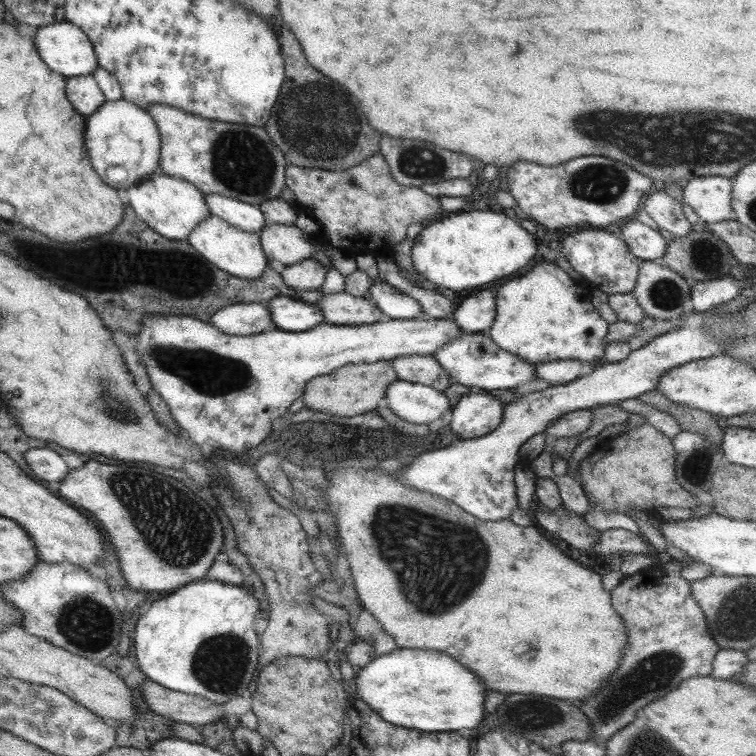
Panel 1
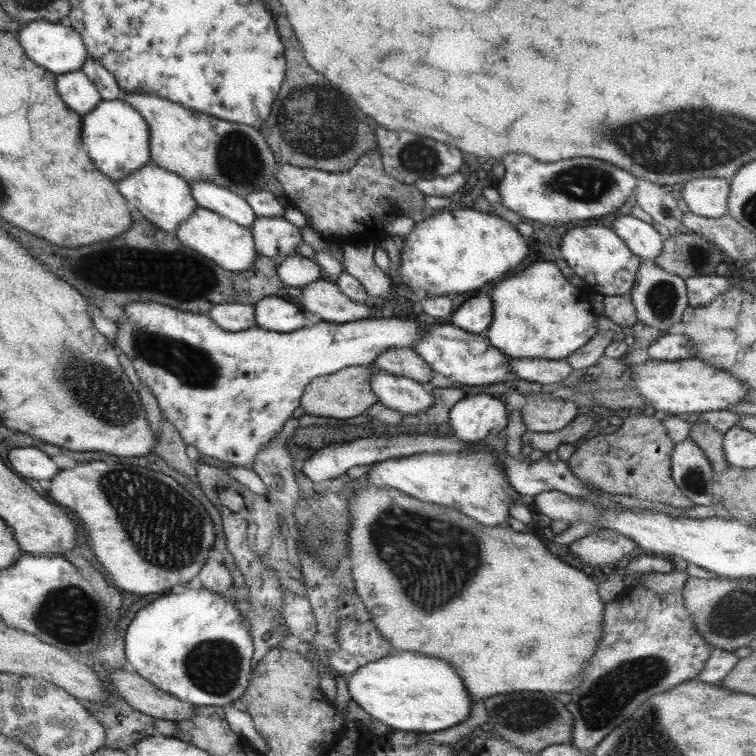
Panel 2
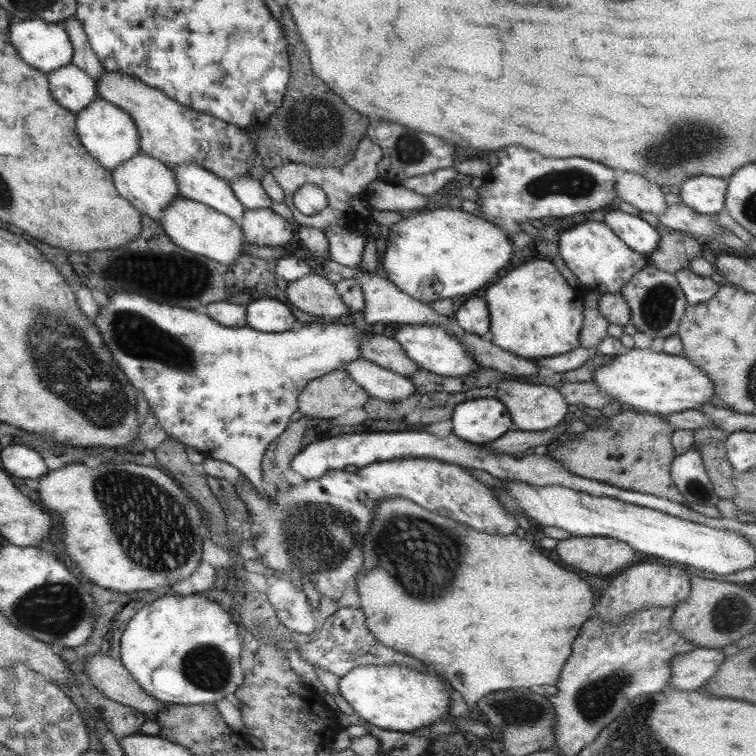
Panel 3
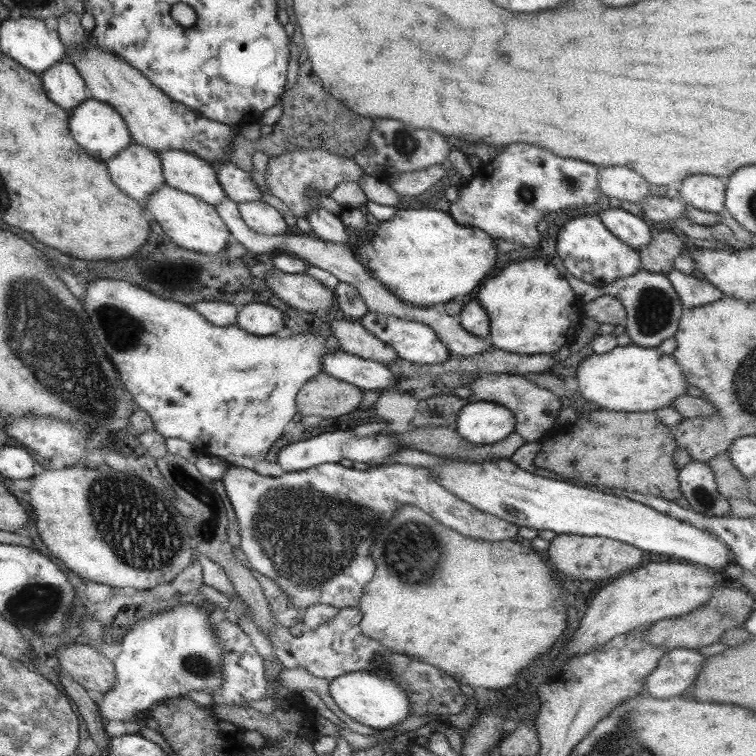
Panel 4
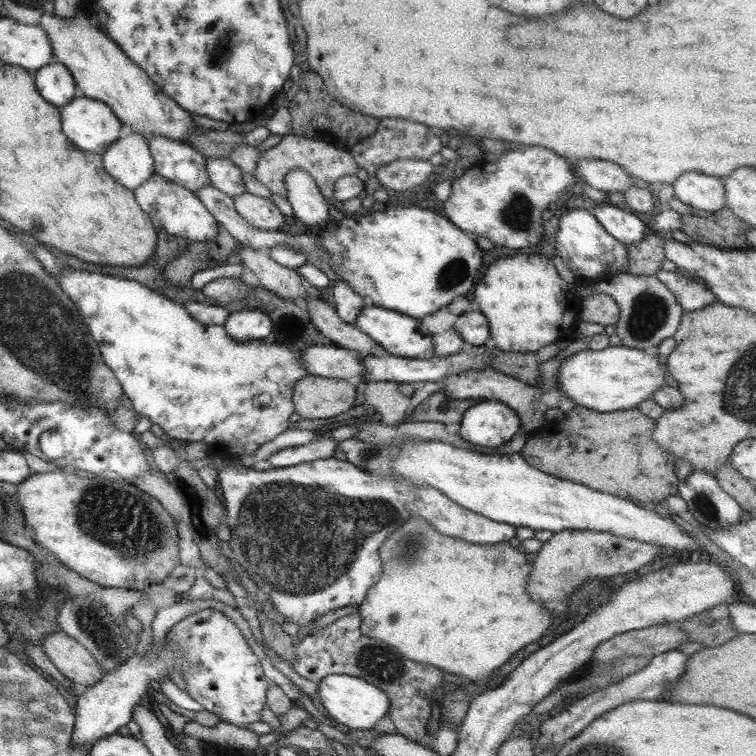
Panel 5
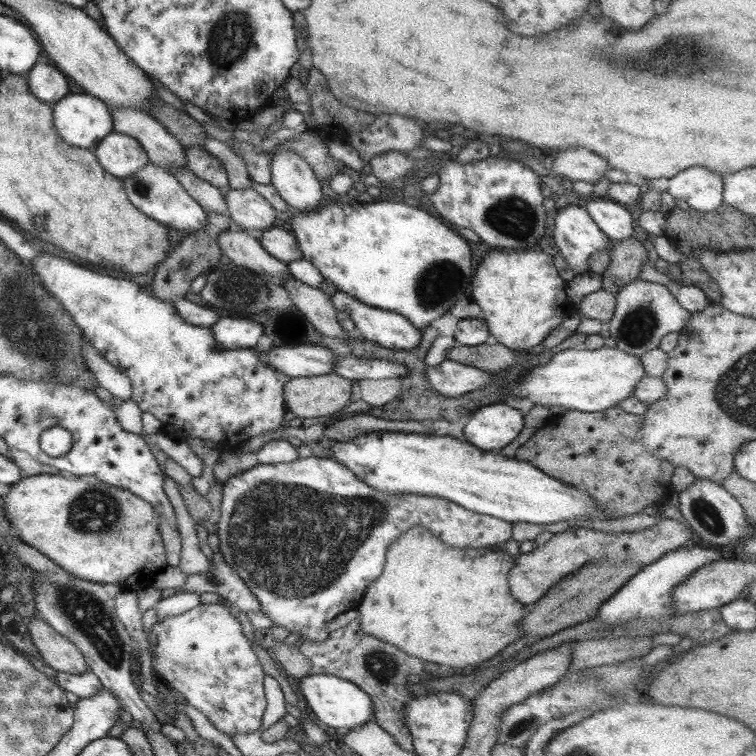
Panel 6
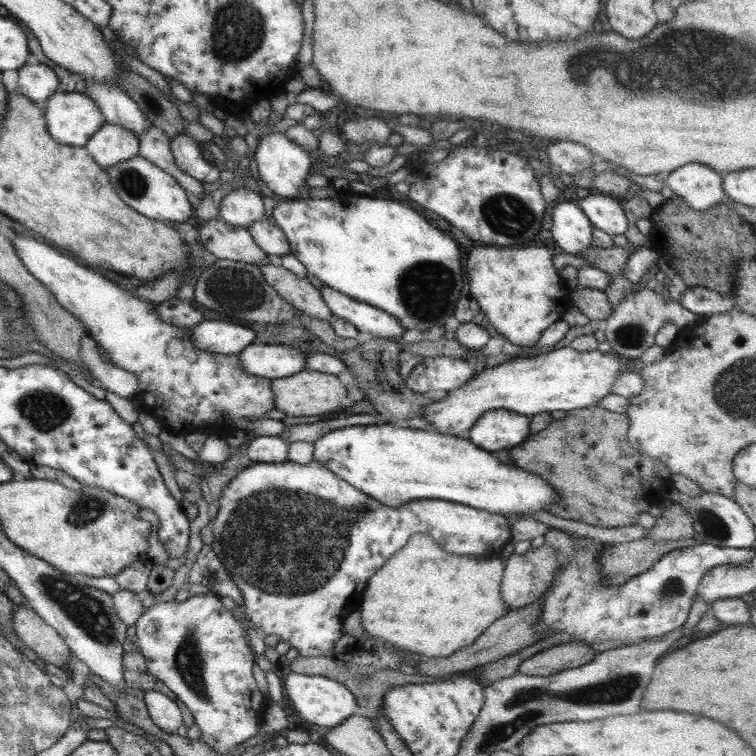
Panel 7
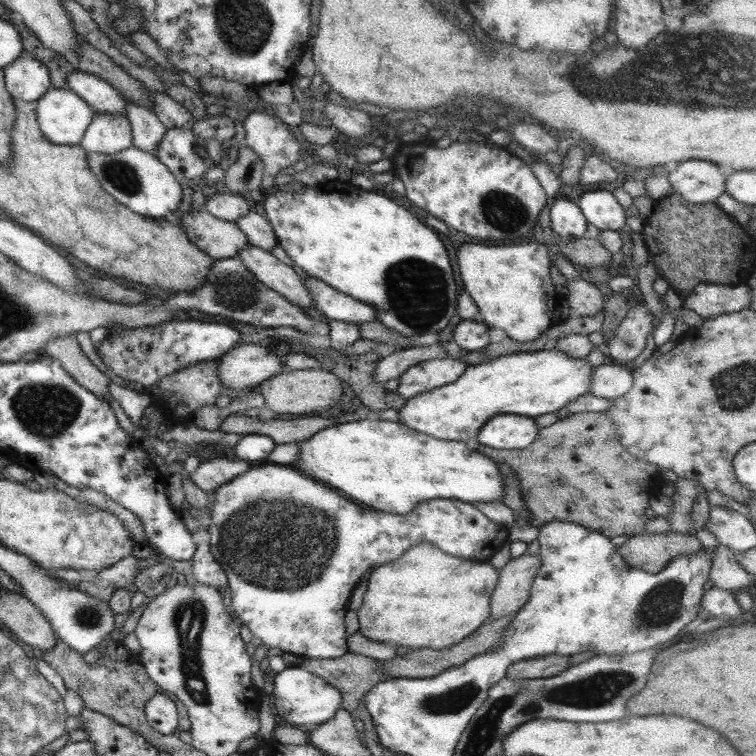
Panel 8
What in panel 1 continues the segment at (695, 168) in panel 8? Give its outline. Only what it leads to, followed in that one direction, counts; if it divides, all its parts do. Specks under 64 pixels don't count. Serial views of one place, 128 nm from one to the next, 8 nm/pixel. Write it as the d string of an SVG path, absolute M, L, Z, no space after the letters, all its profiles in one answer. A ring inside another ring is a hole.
M699 176L683 182L682 198L703 223L720 223L732 217L731 180L723 176Z

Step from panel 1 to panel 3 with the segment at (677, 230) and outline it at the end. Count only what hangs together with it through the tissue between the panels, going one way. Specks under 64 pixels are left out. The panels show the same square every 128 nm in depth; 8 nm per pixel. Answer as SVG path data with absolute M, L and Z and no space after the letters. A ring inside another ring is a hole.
M613 170L615 175L615 196L631 204L638 211L659 216L667 206L660 186L645 180L640 174Z

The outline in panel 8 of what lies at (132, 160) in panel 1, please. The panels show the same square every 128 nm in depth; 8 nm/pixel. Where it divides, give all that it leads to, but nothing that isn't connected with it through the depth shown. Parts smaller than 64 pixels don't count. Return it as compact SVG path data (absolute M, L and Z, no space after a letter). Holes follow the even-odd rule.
M49 87L36 100L34 116L44 138L61 147L79 145L95 111L67 88Z

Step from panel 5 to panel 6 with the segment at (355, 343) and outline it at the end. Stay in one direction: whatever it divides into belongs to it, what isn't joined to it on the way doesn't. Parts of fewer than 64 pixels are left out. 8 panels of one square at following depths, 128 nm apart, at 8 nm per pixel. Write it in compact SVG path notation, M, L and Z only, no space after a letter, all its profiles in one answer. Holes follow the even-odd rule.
M293 277L286 278L281 287L288 294L289 300L295 305L295 308L321 335L333 340L351 340L354 337L342 331L336 319L336 308L333 308L329 297L317 287L309 287Z

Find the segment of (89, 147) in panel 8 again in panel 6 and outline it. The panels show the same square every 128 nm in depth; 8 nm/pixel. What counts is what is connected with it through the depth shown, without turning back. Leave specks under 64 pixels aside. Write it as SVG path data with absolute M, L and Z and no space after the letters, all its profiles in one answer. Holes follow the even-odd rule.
M109 132L92 153L104 172L122 179L148 162L147 153L133 137Z

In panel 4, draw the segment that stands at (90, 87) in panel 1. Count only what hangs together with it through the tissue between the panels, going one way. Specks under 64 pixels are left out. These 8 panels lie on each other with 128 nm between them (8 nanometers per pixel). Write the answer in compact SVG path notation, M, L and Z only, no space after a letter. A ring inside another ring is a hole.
M59 60L38 74L38 77L45 96L67 112L90 98L89 90L85 88L79 73L70 62Z

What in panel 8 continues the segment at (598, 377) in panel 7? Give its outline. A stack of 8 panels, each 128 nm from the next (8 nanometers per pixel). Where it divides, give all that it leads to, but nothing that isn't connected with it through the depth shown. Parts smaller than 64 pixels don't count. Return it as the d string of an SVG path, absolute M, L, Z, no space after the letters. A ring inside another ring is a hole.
M554 349L507 354L490 361L486 359L477 365L467 365L453 383L409 398L397 411L398 422L439 440L465 442L477 438L482 425L493 416L518 415L534 419L555 414L571 400L588 393L591 374L593 367L585 358L569 358Z

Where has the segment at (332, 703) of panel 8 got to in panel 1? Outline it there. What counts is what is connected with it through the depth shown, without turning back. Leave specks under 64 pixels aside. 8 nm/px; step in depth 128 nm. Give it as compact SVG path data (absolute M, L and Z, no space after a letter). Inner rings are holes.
M395 647L388 653L376 653L373 659L363 668L356 670L355 691L358 696L373 712L377 713L385 722L395 726L417 730L419 732L462 732L465 728L475 728L482 717L483 696L485 690L481 682L459 666L453 658L443 652L431 650L407 650Z

